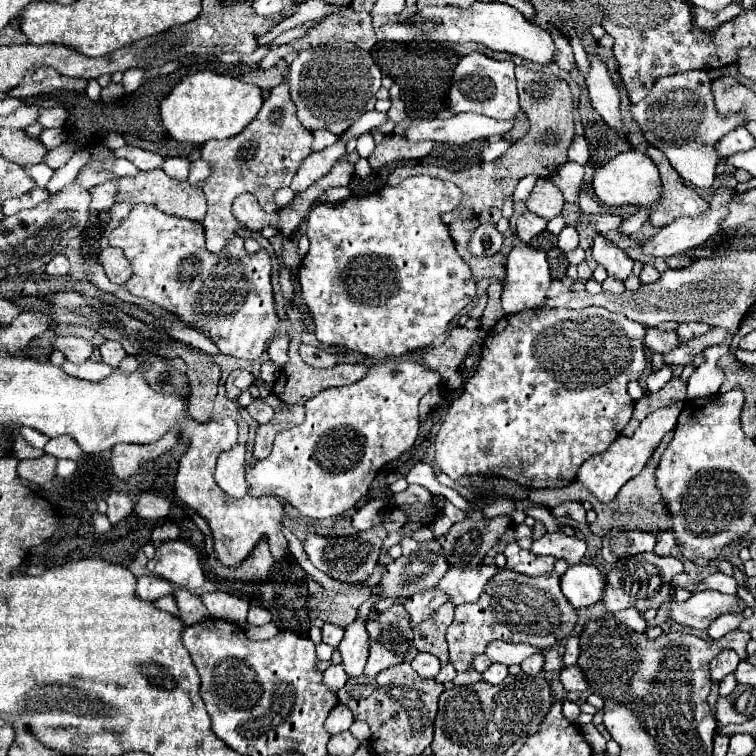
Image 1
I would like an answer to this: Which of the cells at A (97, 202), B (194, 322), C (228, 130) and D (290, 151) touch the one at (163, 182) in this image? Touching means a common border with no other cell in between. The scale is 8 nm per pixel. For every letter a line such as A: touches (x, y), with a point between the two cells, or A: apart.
A: touches (116, 191)
B: touches (166, 212)
C: apart
D: touches (205, 201)

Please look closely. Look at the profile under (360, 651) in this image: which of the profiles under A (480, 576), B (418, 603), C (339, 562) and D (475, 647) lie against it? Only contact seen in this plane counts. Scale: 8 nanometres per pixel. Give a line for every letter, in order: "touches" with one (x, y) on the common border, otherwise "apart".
A: apart
B: apart
C: apart
D: apart

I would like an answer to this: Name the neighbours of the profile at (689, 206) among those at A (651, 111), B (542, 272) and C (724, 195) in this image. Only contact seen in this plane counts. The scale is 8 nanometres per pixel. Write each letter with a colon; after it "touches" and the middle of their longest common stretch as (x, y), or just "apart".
A: touches (671, 165)
B: apart
C: touches (687, 216)

